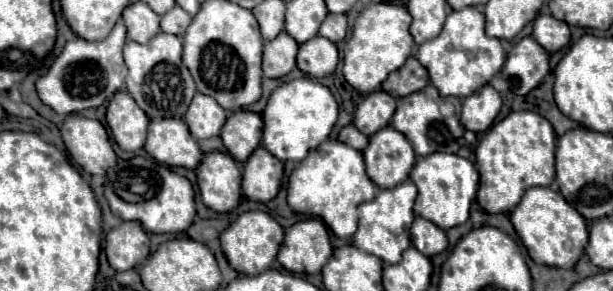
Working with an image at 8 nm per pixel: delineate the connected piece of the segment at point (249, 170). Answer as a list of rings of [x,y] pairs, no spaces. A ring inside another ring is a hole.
[[[258,147],[244,165],[242,191],[252,201],[270,201],[276,197],[282,181],[282,161],[278,161],[270,151]]]

